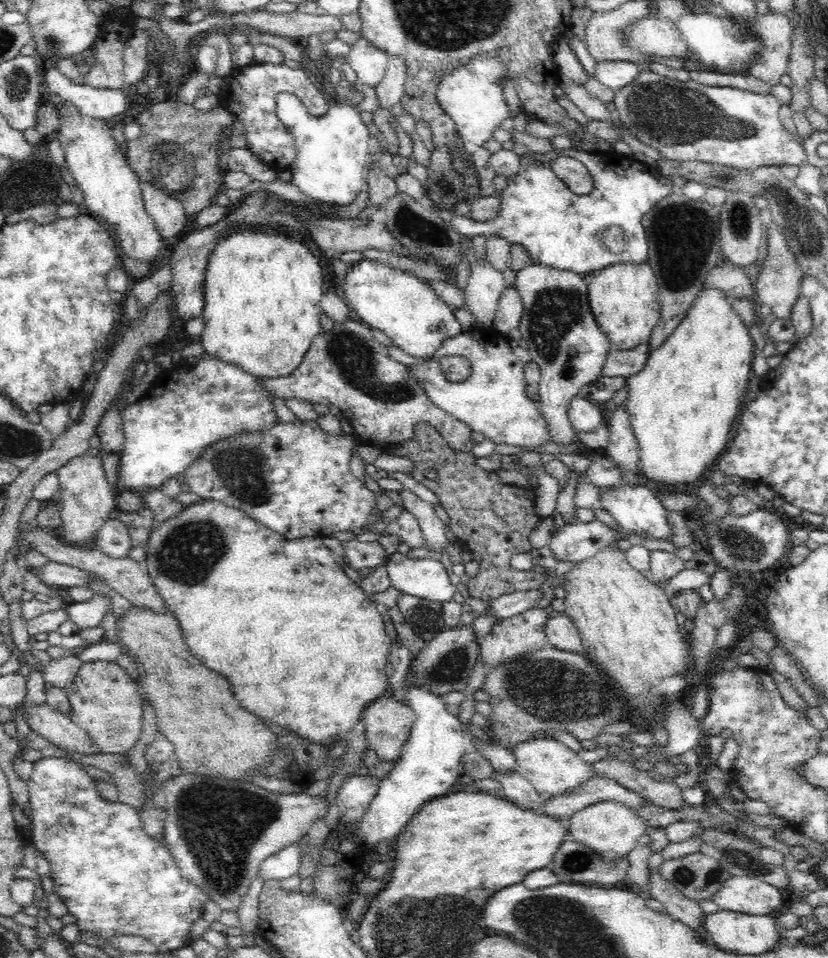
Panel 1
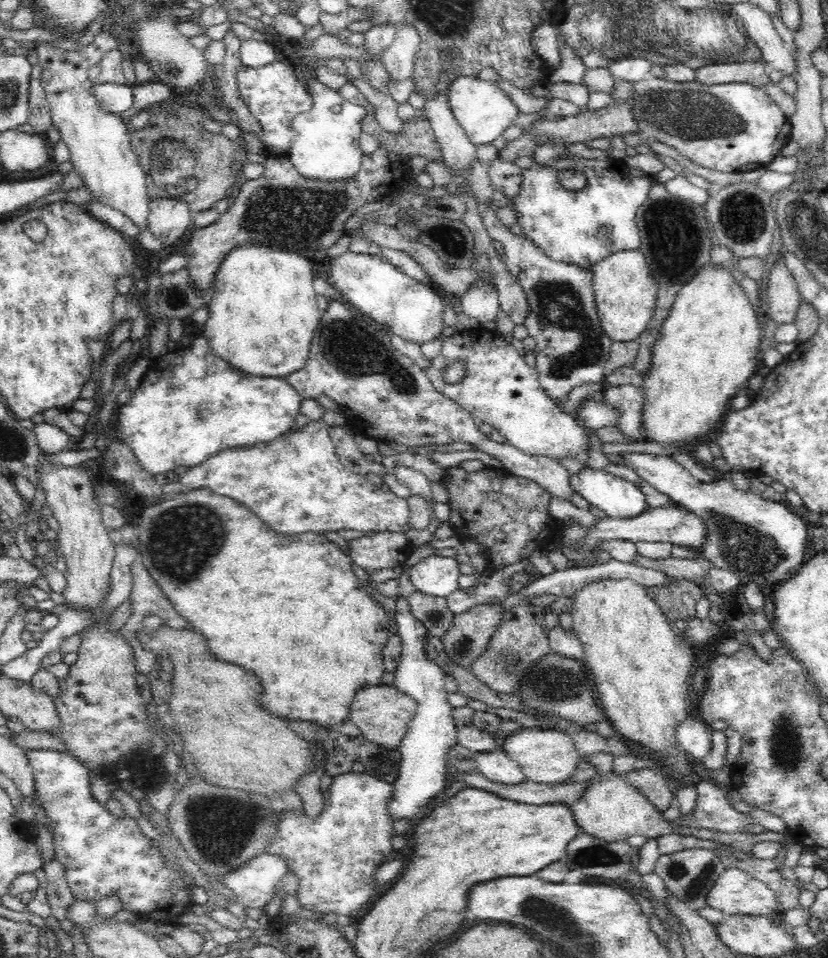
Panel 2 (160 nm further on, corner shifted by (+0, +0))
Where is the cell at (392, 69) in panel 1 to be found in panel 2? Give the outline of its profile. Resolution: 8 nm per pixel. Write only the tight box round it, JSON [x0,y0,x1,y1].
[380,24,422,81]

